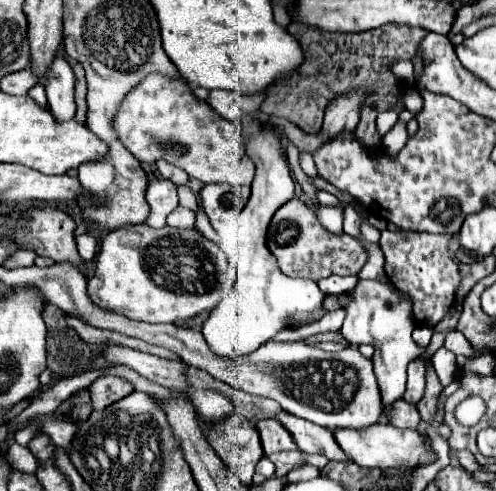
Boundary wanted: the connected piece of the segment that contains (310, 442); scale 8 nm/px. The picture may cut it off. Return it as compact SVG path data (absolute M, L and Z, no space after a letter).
M278 412L276 420L292 434L296 446L302 450L302 452L318 452L318 454L326 454L330 460L338 460L338 462L344 462L348 460L346 454L342 454L342 450L338 450L338 446L334 444L334 436L330 434L328 428L322 428L322 426L316 426L308 420L302 420L302 418L296 418L288 412Z

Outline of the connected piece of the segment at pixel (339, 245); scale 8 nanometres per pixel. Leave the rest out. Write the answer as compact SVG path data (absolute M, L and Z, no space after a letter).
M294 198L286 202L272 218L270 228L268 228L268 248L276 256L280 270L286 276L296 276L296 278L310 278L310 280L322 280L326 276L338 274L338 276L356 276L360 268L366 264L366 250L362 244L348 236L348 234L332 234L328 232L318 216L316 208L302 200Z

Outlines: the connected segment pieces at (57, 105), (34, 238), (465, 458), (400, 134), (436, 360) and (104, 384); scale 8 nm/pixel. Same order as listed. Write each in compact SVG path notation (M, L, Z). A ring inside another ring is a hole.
M56 58L46 76L48 108L56 122L68 122L76 114L74 100L74 72L64 58Z
M30 208L24 212L24 216L28 216L30 222L24 226L24 230L12 234L14 240L20 244L20 248L32 248L32 250L36 250L38 256L48 256L56 264L62 264L62 262L72 264L74 268L78 268L86 276L86 272L88 272L86 264L82 262L82 258L76 250L76 242L74 242L76 224L68 214L64 214L58 208Z
M450 450L450 456L456 456L456 458L458 458L458 462L460 462L460 466L464 466L464 468L466 468L466 470L470 470L470 472L480 470L480 466L476 464L474 456L472 456L468 450Z
M398 120L392 130L382 138L382 146L388 154L396 154L408 140L408 130L406 130L406 122Z
M441 347L436 353L432 356L430 360L435 369L438 378L444 386L448 386L454 376L456 376L457 365L456 365L456 356L449 350L444 350L444 347Z
M102 376L98 378L92 386L90 392L94 394L94 410L102 410L114 402L118 402L120 398L128 396L132 392L132 384L124 378L118 376Z

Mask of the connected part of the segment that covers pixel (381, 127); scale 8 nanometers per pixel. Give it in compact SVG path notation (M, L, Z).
M394 110L380 112L380 114L378 114L378 122L376 122L376 124L378 124L378 132L380 132L380 136L384 136L396 120L398 120L398 112L394 112Z

